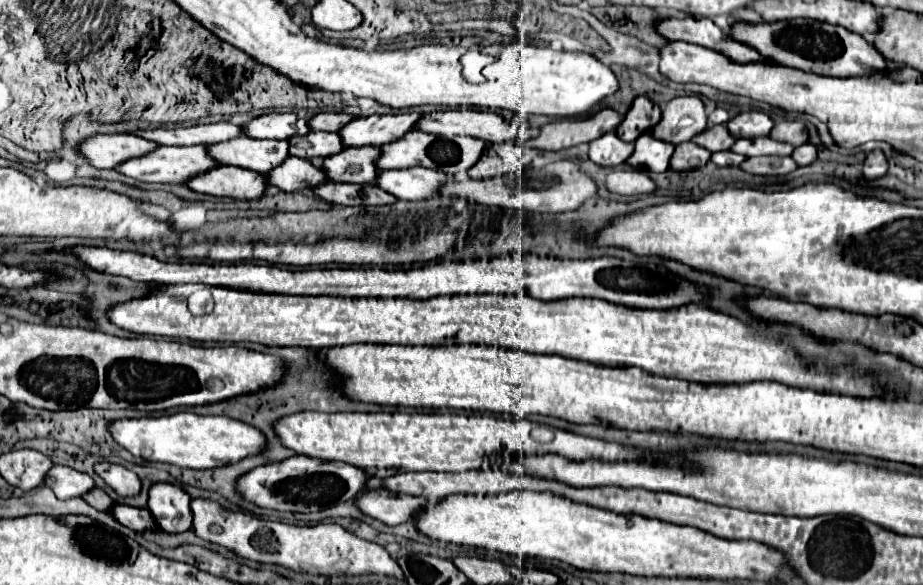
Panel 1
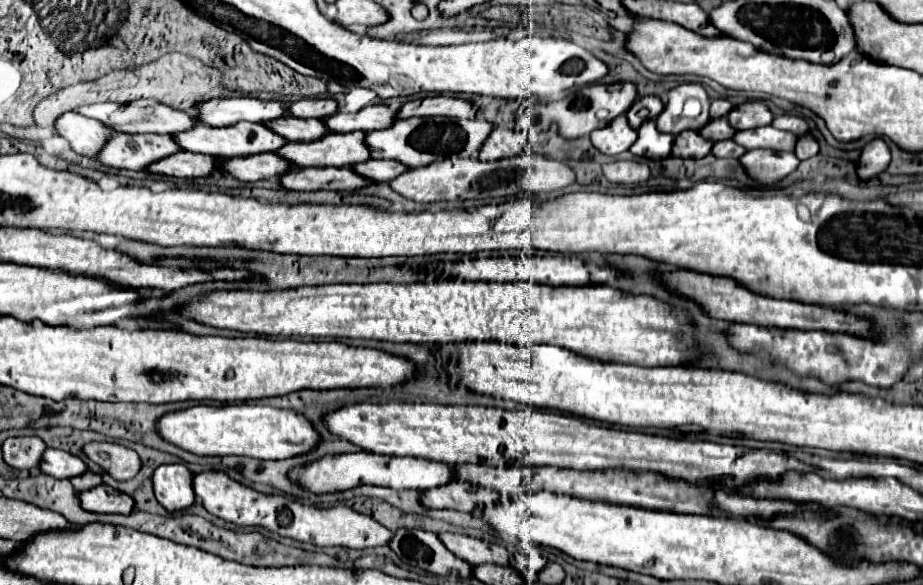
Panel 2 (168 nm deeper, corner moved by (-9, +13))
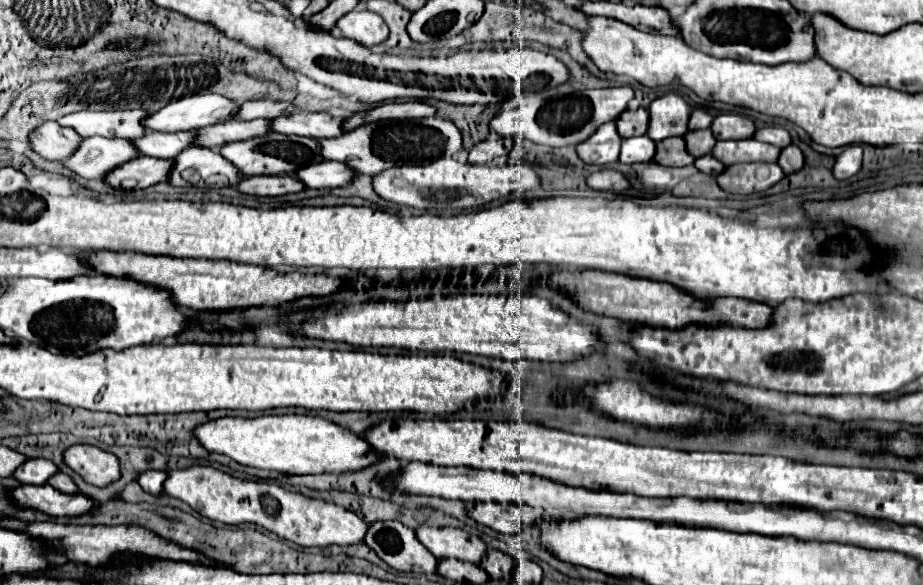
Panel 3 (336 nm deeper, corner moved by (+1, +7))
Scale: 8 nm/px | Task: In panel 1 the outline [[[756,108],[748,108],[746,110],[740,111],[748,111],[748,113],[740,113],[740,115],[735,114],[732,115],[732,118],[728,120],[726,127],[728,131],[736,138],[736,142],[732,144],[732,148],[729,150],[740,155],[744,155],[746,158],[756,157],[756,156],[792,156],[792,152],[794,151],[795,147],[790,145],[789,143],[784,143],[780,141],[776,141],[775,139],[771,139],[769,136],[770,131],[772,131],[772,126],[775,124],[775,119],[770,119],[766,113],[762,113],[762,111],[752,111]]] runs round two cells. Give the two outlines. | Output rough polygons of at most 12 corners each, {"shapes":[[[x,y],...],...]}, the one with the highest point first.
{"shapes":[[[762,111],[732,115],[726,127],[736,139],[769,136],[775,119]],[[736,139],[729,150],[746,158],[792,156],[795,147],[771,139]]]}

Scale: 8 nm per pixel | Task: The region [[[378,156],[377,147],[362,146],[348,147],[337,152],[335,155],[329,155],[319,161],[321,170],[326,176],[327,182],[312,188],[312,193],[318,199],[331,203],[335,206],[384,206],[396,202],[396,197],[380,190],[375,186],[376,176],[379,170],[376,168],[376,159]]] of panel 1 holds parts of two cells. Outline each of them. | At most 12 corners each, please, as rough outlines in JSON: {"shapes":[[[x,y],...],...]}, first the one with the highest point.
{"shapes":[[[348,147],[319,161],[326,180],[376,181],[377,147]],[[327,182],[312,188],[335,206],[384,206],[396,197],[374,183]]]}

